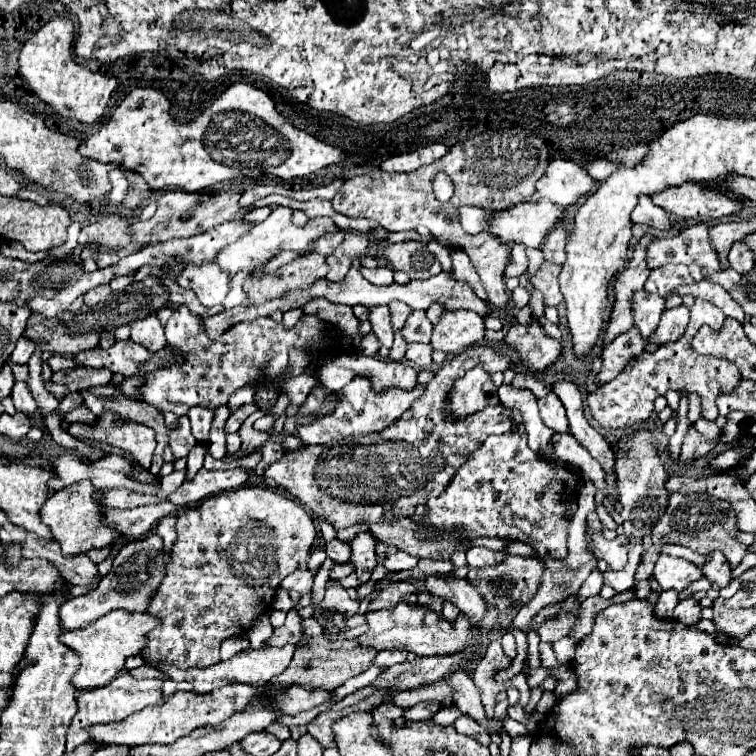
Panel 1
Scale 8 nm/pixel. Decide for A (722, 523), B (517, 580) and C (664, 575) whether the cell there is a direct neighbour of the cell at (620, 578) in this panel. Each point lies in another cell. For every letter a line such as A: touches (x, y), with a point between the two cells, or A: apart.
A: touches (635, 572)
B: apart
C: apart

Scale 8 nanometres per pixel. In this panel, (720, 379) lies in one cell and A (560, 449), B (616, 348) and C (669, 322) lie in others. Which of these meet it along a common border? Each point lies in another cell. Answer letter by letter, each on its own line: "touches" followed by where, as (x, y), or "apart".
A: apart
B: touches (623, 370)
C: touches (682, 335)

